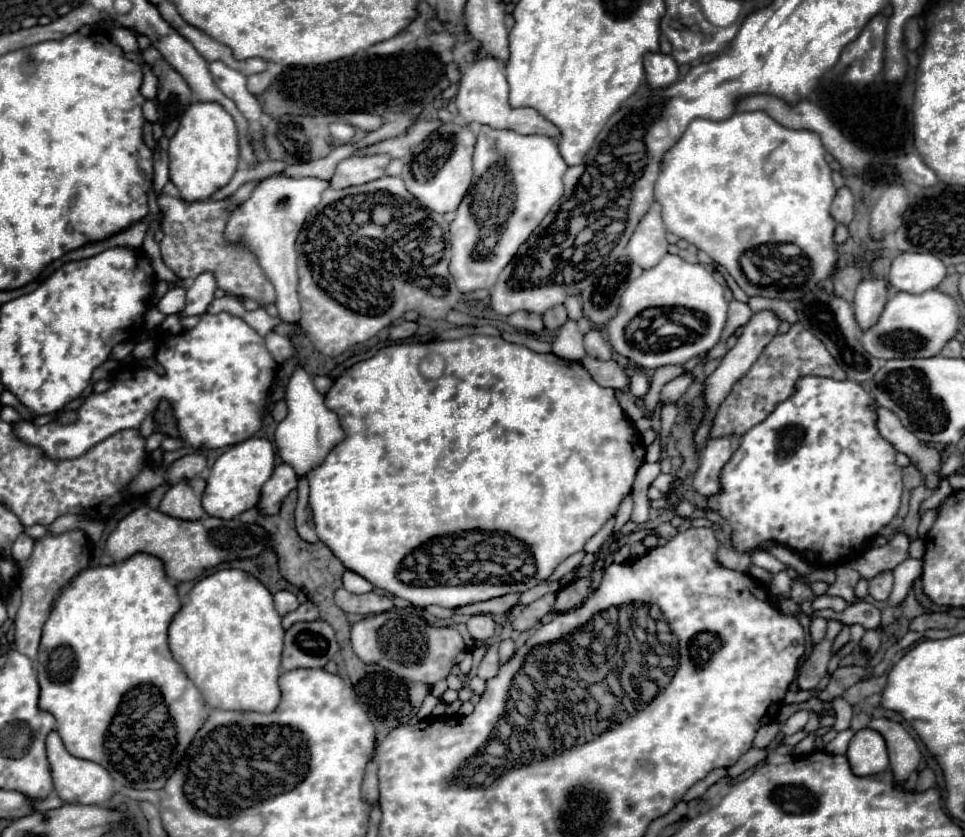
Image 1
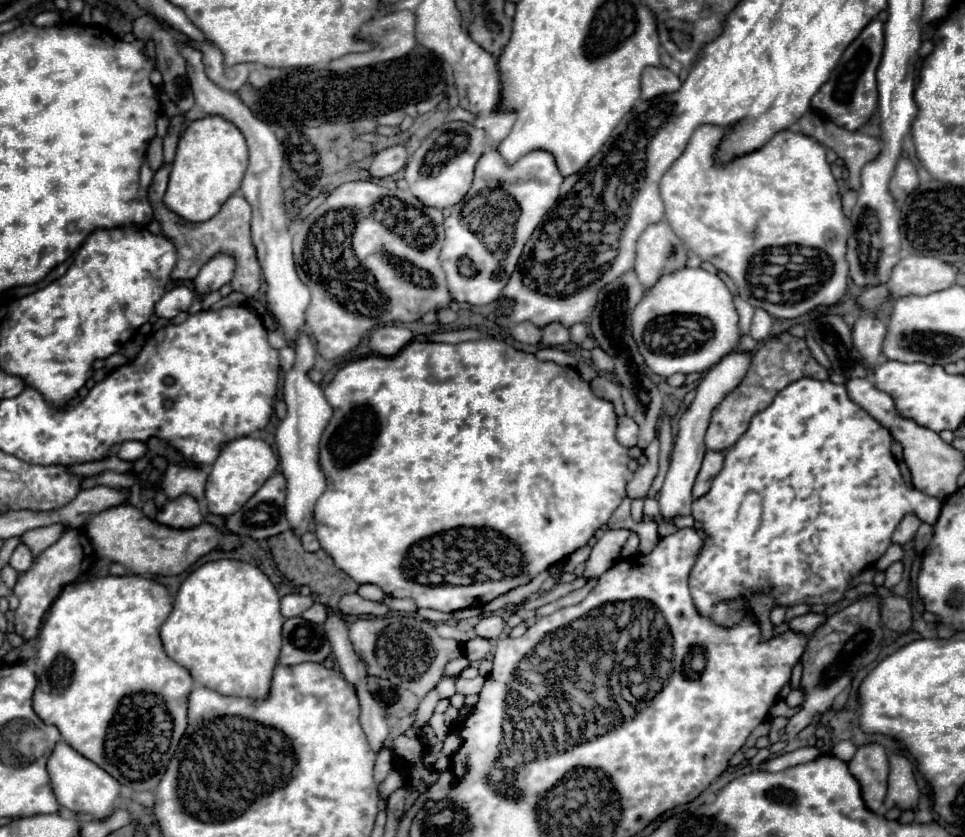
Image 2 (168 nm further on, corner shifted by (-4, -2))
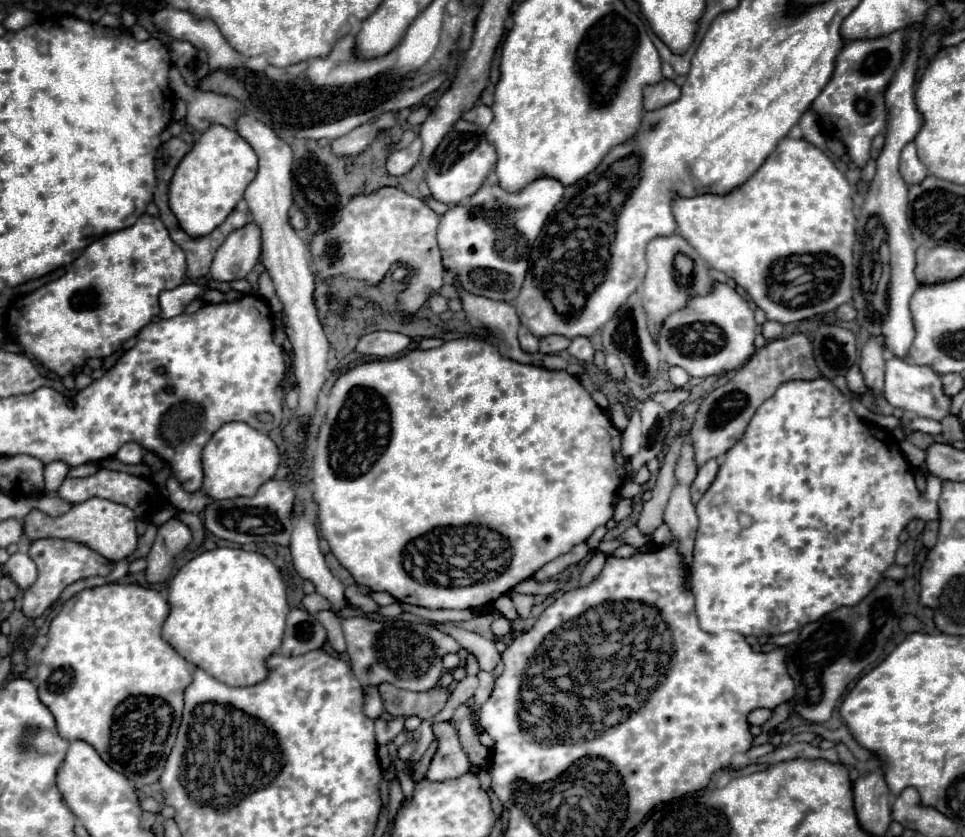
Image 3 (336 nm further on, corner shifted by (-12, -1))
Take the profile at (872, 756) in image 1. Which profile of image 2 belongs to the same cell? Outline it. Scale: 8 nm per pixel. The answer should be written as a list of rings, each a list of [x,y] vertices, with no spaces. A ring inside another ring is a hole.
[[[878,744],[858,748],[852,762],[848,762],[848,768],[852,776],[860,782],[866,808],[876,814],[882,812],[888,778],[888,758],[884,748]]]

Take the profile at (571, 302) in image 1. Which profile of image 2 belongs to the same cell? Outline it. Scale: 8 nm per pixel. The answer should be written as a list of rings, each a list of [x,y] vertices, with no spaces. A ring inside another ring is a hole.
[[[576,324],[570,328],[570,342],[576,346],[582,346],[584,338],[588,336],[588,326],[586,324]]]

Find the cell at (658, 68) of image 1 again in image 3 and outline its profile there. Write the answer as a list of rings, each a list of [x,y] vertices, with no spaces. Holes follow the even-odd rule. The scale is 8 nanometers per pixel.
[[[662,79],[660,83],[644,87],[644,109],[652,111],[656,107],[664,107],[664,103],[672,103],[678,97],[680,97],[680,87],[670,79]]]

